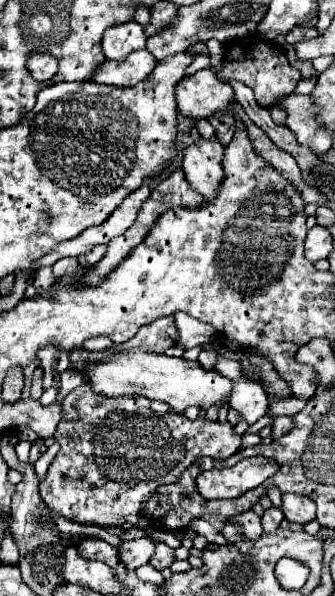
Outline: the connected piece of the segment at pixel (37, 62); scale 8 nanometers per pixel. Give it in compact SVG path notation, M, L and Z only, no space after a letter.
M32 51L32 55L28 55L28 69L38 81L48 81L52 79L52 75L56 75L58 63L44 51Z

